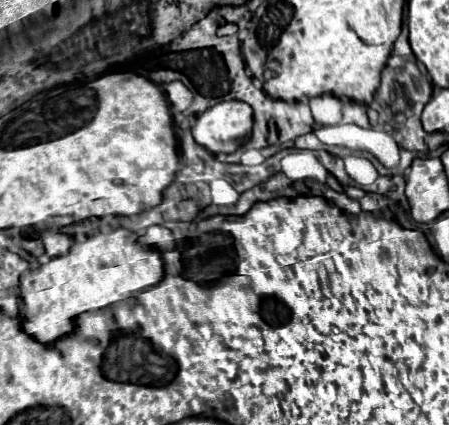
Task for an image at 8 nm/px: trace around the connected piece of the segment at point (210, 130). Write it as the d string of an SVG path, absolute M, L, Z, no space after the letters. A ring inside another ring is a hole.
M241 100L219 102L197 116L193 138L209 152L235 152L251 134L253 110Z

